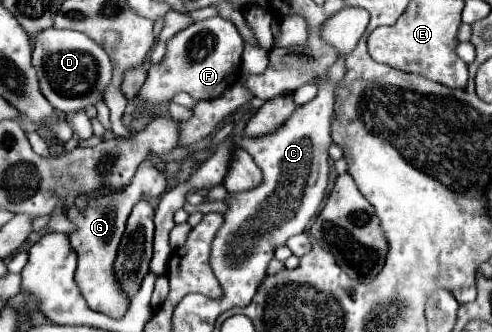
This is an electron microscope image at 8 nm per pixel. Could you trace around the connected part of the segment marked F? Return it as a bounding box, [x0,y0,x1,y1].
[139,16,243,106]

